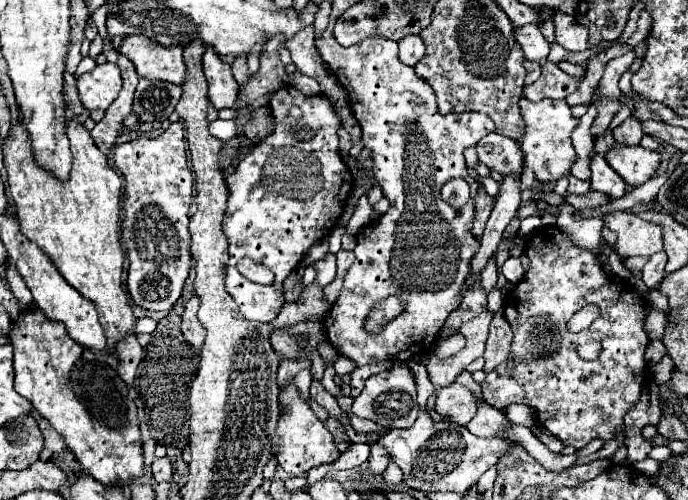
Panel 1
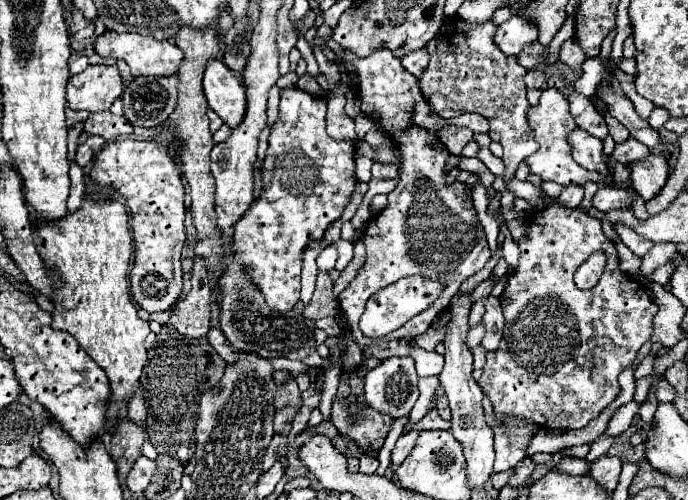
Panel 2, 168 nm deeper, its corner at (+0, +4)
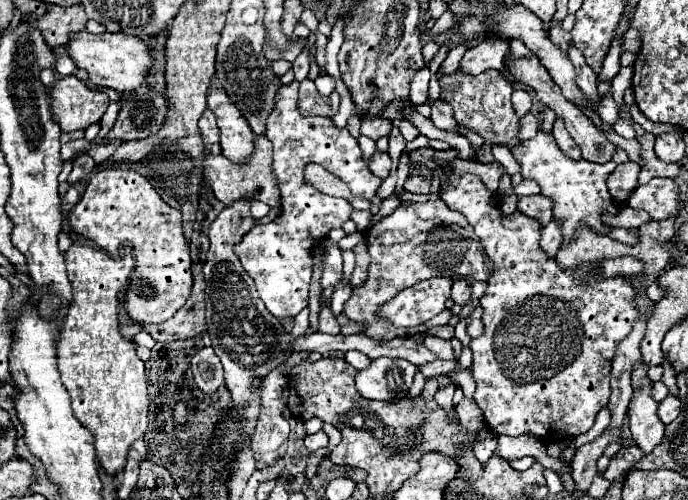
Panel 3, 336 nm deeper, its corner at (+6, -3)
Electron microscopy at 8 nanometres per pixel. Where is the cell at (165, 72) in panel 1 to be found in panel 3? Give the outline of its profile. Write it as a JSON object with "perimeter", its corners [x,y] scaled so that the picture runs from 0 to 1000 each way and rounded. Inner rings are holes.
{"perimeter":[[[115,64],[106,68],[100,88],[97,88],[100,112],[112,128],[112,136],[124,136],[129,144],[129,160],[141,172],[156,172],[170,180],[173,188],[185,192],[214,168],[214,152],[222,128],[219,96],[199,72],[188,68],[129,68],[129,64]]]}

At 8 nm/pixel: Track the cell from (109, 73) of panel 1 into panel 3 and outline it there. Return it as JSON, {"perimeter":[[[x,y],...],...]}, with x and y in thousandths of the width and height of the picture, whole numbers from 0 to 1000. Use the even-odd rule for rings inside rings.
{"perimeter":[[[94,152],[83,160],[83,168],[74,176],[74,196],[77,196],[77,232],[80,244],[86,244],[92,264],[106,264],[106,260],[124,260],[129,248],[144,244],[147,232],[153,228],[158,212],[158,192],[150,180],[129,176],[121,160],[112,152]]]}

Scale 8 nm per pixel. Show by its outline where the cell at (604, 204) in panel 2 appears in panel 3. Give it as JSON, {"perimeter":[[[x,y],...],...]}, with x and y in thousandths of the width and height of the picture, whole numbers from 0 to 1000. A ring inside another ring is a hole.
{"perimeter":[[[906,412],[897,428],[876,432],[876,444],[882,444],[882,452],[900,452],[900,456],[929,456],[940,440],[943,428],[938,420],[923,420],[917,412]]]}

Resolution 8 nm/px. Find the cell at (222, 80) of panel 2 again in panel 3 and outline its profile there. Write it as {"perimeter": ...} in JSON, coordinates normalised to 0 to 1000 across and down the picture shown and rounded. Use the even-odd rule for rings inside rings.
{"perimeter":[[[307,176],[301,188],[301,212],[315,232],[315,252],[321,260],[321,308],[336,324],[359,324],[359,312],[368,304],[368,264],[359,252],[347,216],[324,188],[324,176]]]}

